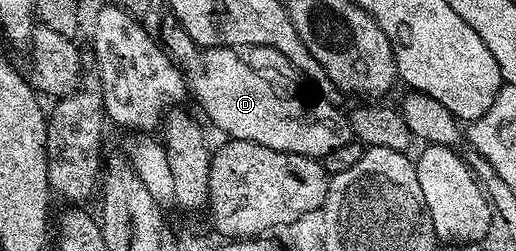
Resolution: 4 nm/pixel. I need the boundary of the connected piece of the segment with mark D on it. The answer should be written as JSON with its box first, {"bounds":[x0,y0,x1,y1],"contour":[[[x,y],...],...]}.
{"bounds":[189,47,352,160],"contour":[[[205,47],[198,52],[197,58],[190,64],[189,95],[199,102],[199,107],[211,118],[215,127],[224,131],[224,136],[253,141],[257,145],[265,145],[265,149],[277,149],[281,153],[297,153],[310,159],[322,160],[324,155],[333,153],[333,149],[341,149],[341,145],[352,142],[351,120],[342,115],[331,103],[319,101],[315,107],[307,108],[299,99],[290,99],[287,95],[278,95],[267,84],[263,75],[258,75],[234,47]]]}

